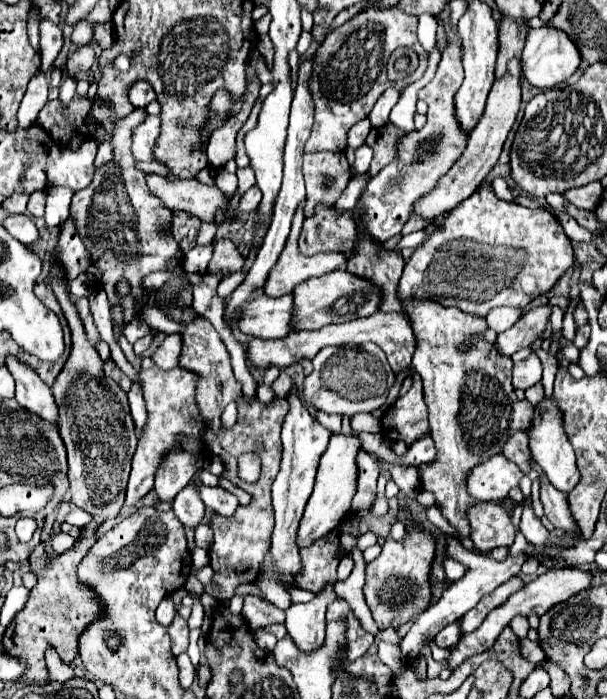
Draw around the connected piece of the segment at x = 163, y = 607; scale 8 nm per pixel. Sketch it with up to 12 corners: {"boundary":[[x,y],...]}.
{"boundary":[[171,596],[163,598],[157,608],[157,622],[169,626],[175,618]]}

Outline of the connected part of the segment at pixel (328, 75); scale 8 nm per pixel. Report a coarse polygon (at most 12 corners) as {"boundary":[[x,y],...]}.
{"boundary":[[365,10],[315,52],[305,152],[343,152],[397,46],[427,54],[417,16]]}

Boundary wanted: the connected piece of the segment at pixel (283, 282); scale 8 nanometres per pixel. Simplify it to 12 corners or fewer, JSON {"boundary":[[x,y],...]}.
{"boundary":[[305,199],[294,215],[287,246],[267,276],[267,296],[291,294],[311,276],[346,269],[347,255],[301,254]]}

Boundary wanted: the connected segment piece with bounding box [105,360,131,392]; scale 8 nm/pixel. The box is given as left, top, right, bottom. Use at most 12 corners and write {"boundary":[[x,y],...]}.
{"boundary":[[111,360],[105,362],[105,374],[127,392],[131,380]]}

